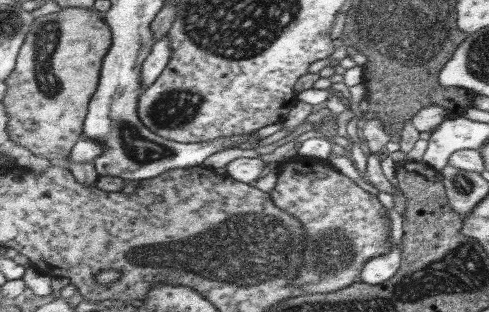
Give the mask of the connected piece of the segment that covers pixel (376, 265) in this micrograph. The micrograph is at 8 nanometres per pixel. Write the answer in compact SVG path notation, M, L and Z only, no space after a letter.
M388 235L390 242L390 253L374 257L364 264L364 268L360 271L360 278L358 280L366 284L377 285L381 282L387 281L393 277L400 268L402 253L398 246L392 241L392 236Z

